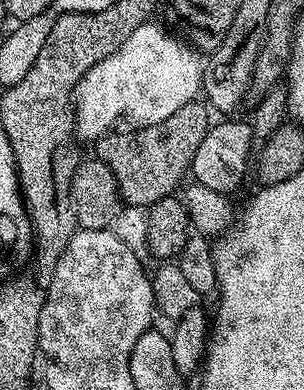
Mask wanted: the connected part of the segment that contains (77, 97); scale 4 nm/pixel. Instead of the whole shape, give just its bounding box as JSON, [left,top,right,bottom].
[74,22,204,142]

